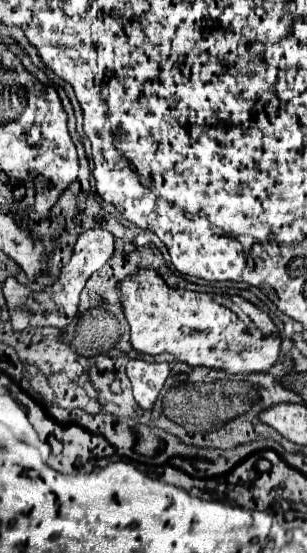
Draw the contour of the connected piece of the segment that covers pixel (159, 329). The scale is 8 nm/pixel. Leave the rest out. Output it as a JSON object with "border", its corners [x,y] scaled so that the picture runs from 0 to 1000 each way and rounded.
{"border":[[[502,488],[410,503],[391,546],[423,586],[423,618],[463,640],[567,640],[619,662],[775,673],[873,669],[912,640],[912,600],[886,575],[788,535],[704,535],[554,521]]]}

